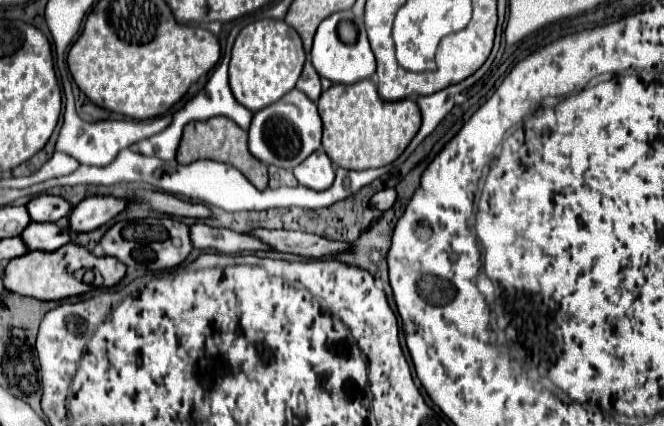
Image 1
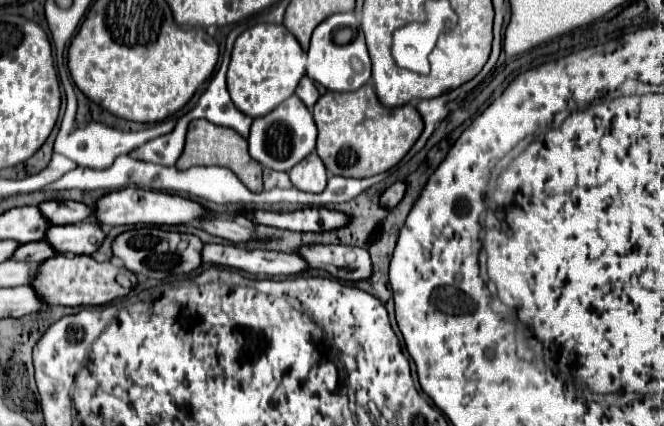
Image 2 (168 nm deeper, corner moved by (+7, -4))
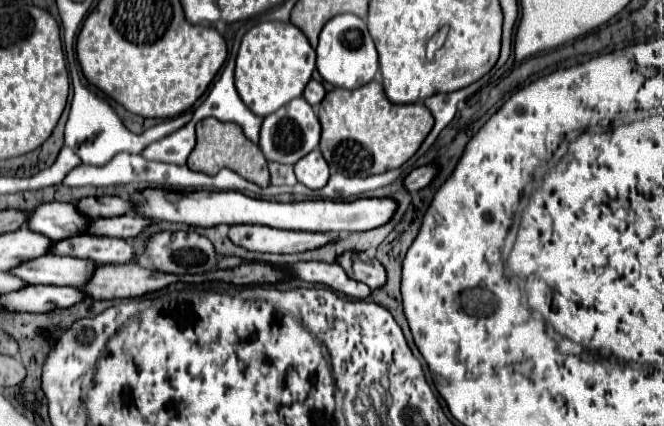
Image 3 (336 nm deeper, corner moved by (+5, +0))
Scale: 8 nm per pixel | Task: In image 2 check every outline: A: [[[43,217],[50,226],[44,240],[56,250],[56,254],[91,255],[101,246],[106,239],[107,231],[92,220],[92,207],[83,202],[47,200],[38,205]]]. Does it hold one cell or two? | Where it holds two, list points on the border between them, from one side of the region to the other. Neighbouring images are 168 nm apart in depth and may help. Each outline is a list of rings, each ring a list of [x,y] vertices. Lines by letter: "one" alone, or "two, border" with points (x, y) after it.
A: two, border (90, 219), (70, 224), (50, 224)

